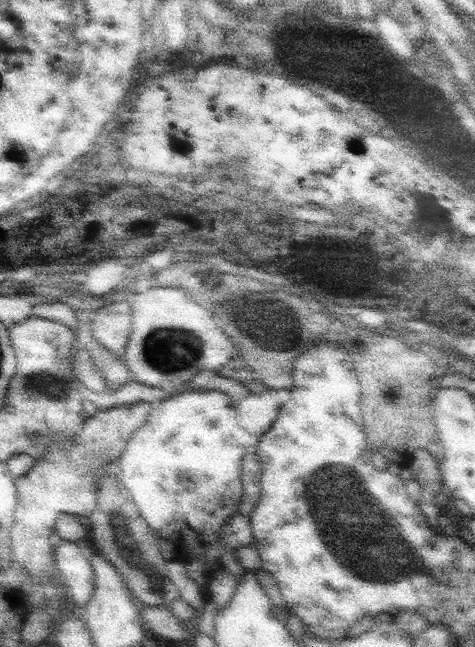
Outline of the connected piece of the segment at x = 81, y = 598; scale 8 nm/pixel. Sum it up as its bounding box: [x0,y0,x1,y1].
[55,540,95,608]

